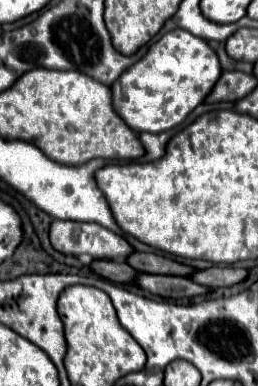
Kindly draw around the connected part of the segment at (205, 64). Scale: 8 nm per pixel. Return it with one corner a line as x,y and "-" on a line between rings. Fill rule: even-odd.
173,29
113,81
113,109
133,131
161,133
179,125
209,95
219,75
219,59
203,39
185,29

